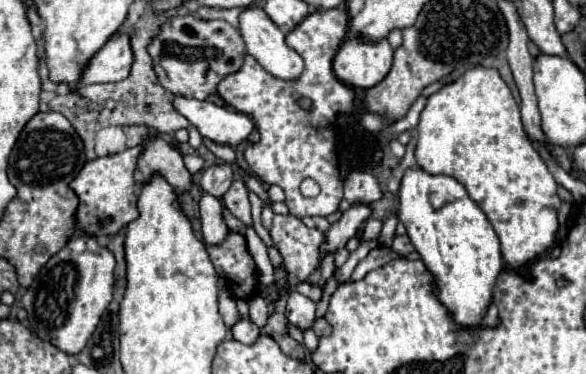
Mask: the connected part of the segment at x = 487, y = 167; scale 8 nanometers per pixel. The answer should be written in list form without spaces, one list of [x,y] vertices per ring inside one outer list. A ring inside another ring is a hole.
[[[475,66],[459,76],[449,74],[443,78],[443,88],[427,98],[427,104],[421,112],[421,120],[417,124],[415,158],[417,164],[429,174],[449,174],[463,182],[469,196],[479,204],[479,208],[493,224],[501,240],[503,260],[511,268],[523,268],[529,264],[529,260],[543,254],[553,244],[555,232],[559,228],[557,208],[561,206],[557,196],[557,182],[539,152],[527,140],[521,124],[519,104],[515,102],[507,82],[501,78],[497,68]]]

